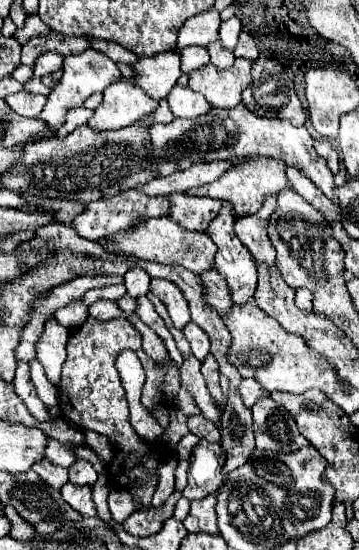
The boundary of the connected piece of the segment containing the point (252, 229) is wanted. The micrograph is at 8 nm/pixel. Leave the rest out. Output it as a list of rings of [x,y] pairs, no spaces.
[[[270,195],[268,199],[264,199],[264,205],[258,213],[236,219],[236,235],[250,249],[250,253],[258,263],[268,265],[272,271],[278,271],[276,251],[266,235],[268,219],[274,213],[274,209],[276,209],[276,195]]]

